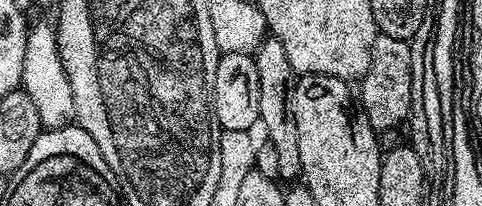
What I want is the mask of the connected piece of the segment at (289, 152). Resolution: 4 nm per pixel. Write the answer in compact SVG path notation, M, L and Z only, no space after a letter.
M265 38L254 53L258 72L258 110L260 111L259 127L264 128L266 143L274 148L278 157L278 174L281 181L292 180L301 175L300 155L298 154L298 126L294 126L292 113L292 85L294 73L282 50L282 42L274 38Z

